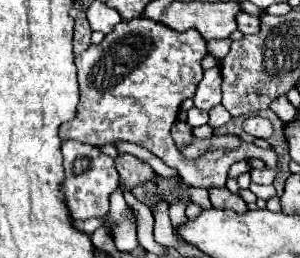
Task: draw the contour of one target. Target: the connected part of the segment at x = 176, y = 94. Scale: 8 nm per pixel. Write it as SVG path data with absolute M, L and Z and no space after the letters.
M146 17L120 21L102 43L90 45L76 57L80 103L76 117L60 125L60 139L74 139L90 145L108 145L116 141L142 145L168 167L176 169L186 185L202 187L206 191L222 187L228 179L230 165L246 157L258 157L266 167L274 169L278 161L276 151L260 149L254 143L244 143L236 151L212 151L198 159L184 159L176 149L170 137L170 127L176 121L180 103L196 93L204 73L200 65L204 55L206 41L198 31L172 31Z

